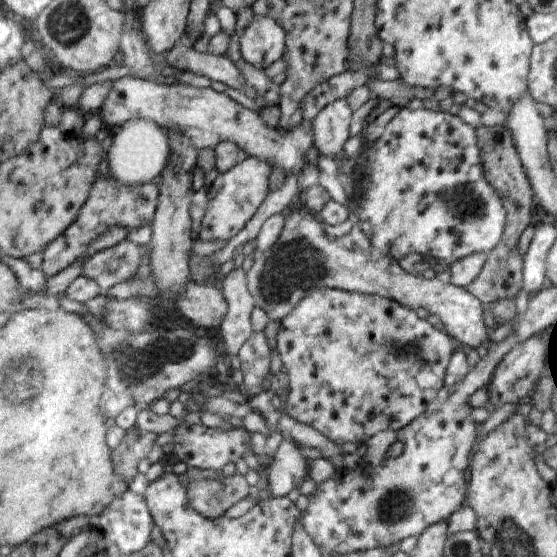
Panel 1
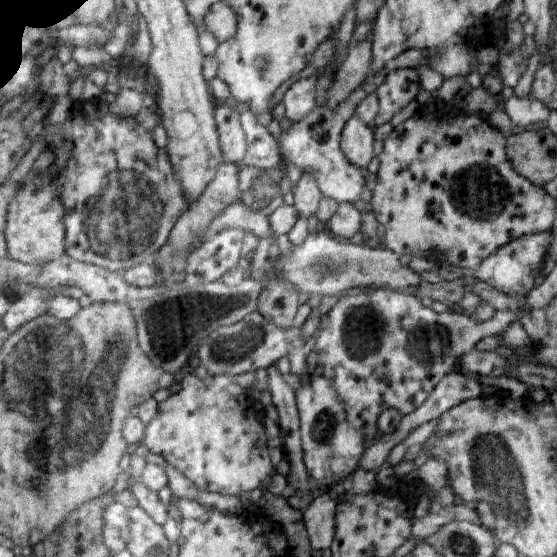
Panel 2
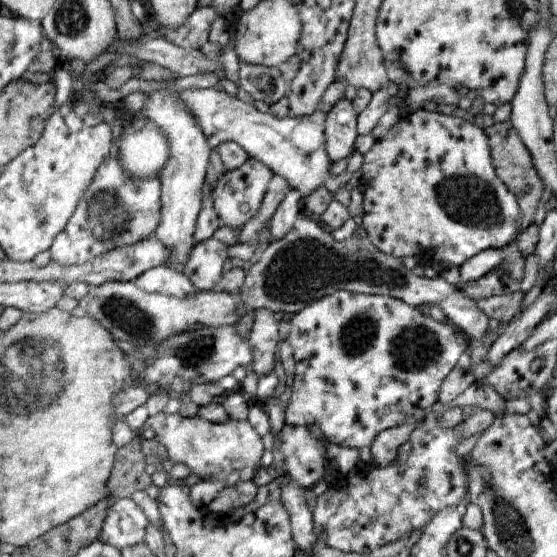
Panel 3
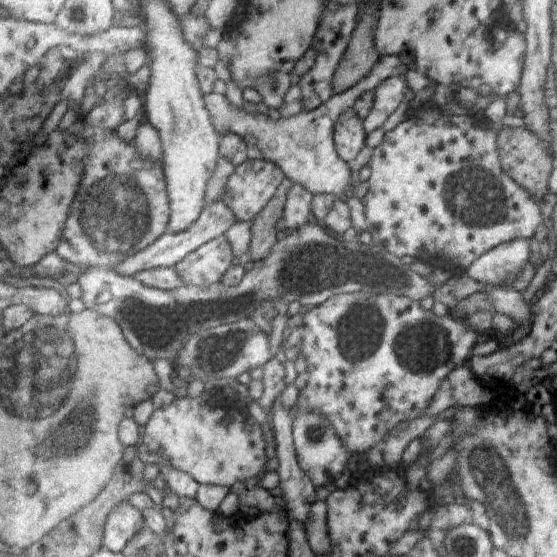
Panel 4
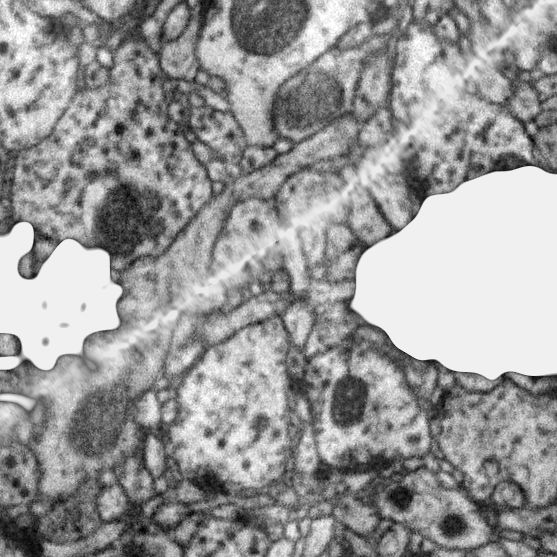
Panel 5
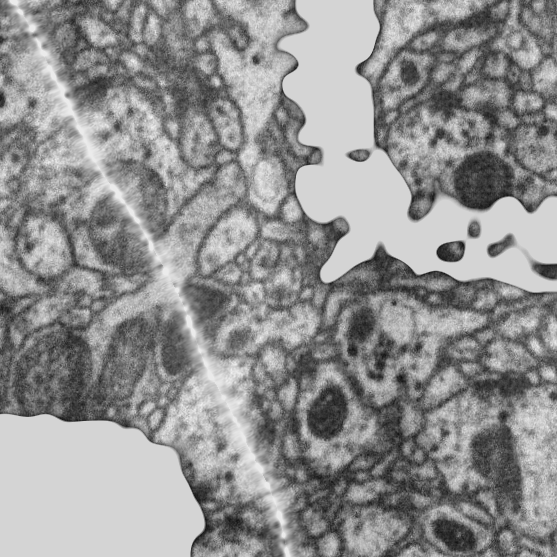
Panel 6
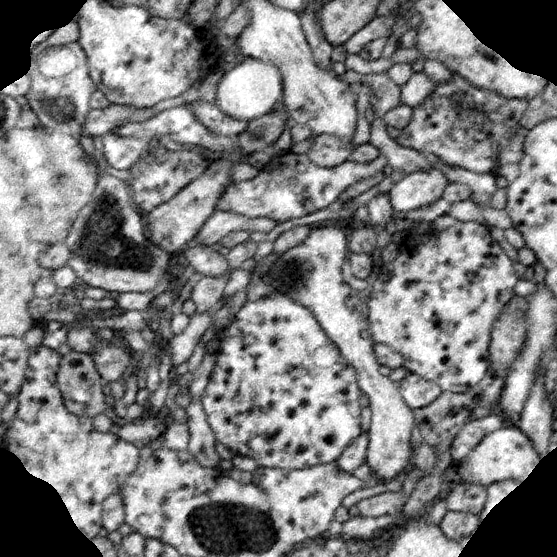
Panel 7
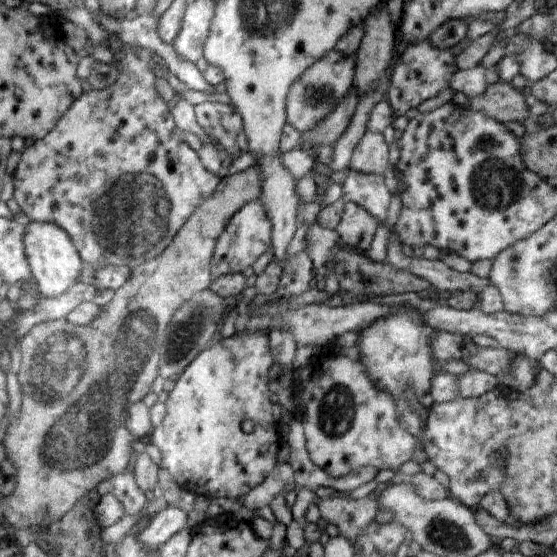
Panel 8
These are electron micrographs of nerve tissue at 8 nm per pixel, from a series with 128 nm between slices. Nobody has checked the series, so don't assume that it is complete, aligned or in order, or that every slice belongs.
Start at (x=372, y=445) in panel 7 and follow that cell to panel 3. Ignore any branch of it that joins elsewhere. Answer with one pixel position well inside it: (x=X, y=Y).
(x=308, y=264)

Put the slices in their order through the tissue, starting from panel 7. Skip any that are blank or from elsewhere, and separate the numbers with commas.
7, 1, 3, 4, 2, 6, 8, 5

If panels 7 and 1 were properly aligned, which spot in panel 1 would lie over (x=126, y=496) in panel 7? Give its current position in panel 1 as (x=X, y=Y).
(x=306, y=543)

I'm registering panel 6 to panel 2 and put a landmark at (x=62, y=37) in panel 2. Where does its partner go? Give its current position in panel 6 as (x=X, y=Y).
(x=58, y=30)

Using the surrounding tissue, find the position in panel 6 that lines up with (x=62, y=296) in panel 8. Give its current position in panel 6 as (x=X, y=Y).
(x=65, y=303)

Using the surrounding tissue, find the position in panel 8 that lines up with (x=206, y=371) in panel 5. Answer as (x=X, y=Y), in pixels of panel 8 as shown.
(x=200, y=376)

